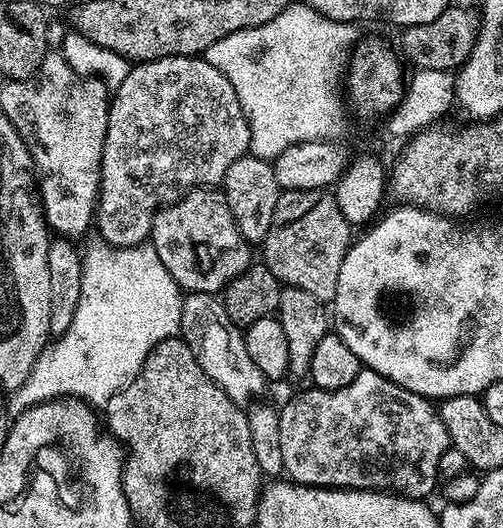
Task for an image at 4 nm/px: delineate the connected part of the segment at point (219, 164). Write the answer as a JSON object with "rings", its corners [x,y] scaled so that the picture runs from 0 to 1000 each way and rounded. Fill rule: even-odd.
{"rings":[[[419,129],[419,239],[390,242],[388,261],[256,261],[256,201],[217,197],[213,258],[205,273],[201,297],[201,356],[193,371],[189,400],[189,436],[195,436],[199,456],[221,466],[276,466],[302,445],[304,411],[322,390],[350,383],[360,369],[396,352],[417,356],[439,348],[447,328],[467,303],[495,292],[499,250],[491,220],[477,203],[475,184],[467,178],[461,155],[435,129]],[[404,277],[404,295],[364,295],[360,284]]]}

